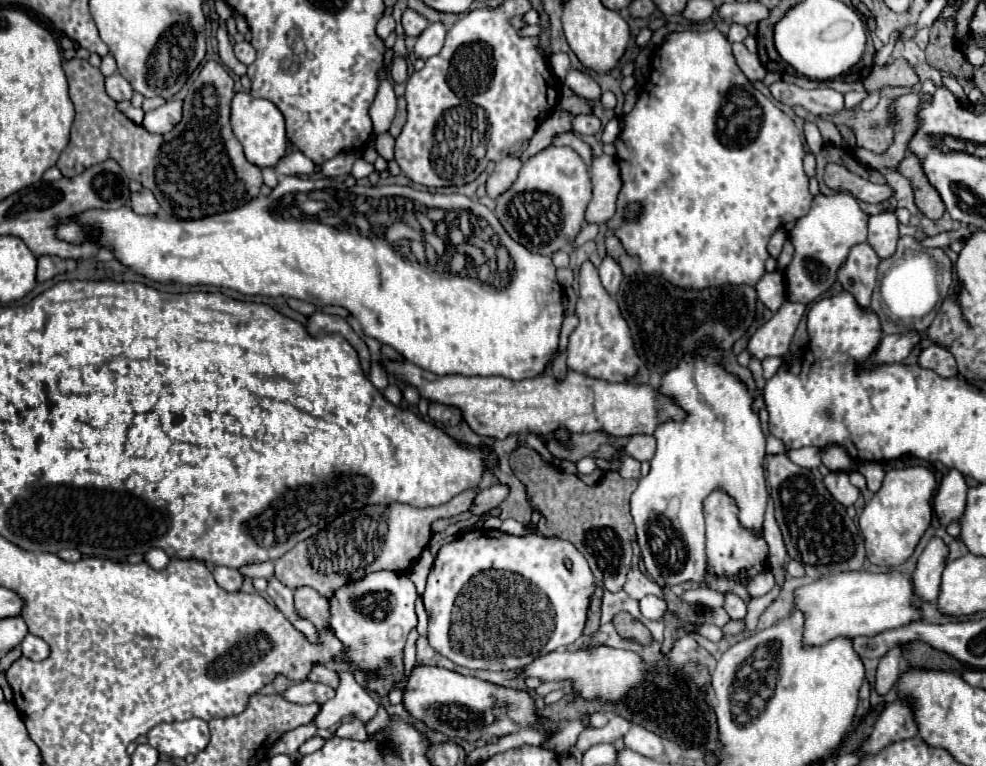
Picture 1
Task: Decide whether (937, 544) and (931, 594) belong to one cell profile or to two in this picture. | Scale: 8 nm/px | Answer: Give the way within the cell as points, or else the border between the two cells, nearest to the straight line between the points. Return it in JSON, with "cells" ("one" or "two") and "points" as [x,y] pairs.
{"cells":"one","points":[[921,581]]}

